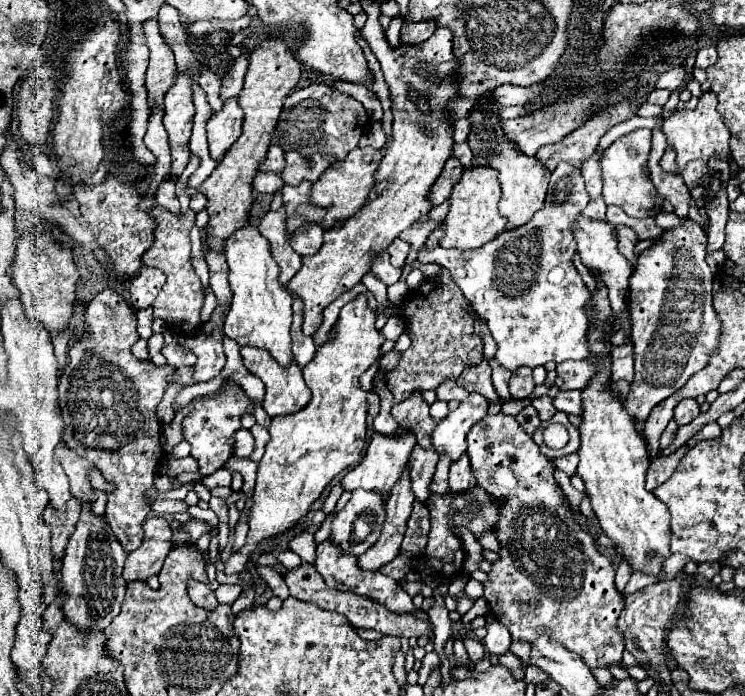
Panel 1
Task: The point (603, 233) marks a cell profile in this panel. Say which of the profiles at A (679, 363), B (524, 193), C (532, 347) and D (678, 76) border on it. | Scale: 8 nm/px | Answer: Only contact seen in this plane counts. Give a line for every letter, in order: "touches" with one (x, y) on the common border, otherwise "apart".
A: touches (627, 295)
B: apart
C: touches (574, 235)
D: apart

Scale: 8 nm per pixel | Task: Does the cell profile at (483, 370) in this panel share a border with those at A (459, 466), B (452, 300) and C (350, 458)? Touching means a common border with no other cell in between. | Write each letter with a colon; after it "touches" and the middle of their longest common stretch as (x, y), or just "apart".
A: apart
B: touches (467, 367)
C: apart

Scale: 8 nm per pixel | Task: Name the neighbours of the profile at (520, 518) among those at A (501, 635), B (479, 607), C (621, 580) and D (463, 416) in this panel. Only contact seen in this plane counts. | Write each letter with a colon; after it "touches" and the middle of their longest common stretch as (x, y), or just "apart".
A: touches (502, 624)
B: touches (487, 602)
C: touches (614, 581)
D: touches (470, 429)

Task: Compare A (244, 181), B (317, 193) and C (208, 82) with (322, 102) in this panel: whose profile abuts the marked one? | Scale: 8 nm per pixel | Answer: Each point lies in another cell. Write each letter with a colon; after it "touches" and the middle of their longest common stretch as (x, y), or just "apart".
A: touches (281, 110)
B: touches (347, 154)
C: apart

